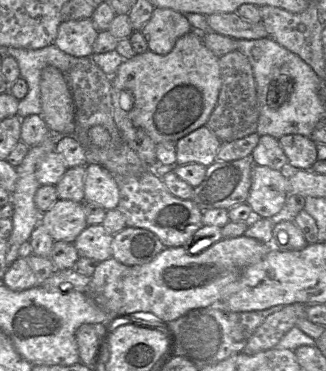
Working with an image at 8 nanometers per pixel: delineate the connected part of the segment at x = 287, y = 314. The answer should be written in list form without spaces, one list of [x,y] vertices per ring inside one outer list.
[[[293,303],[269,315],[255,330],[242,352],[256,354],[274,348],[280,339],[296,326],[299,319],[307,318],[306,309],[305,304]]]

